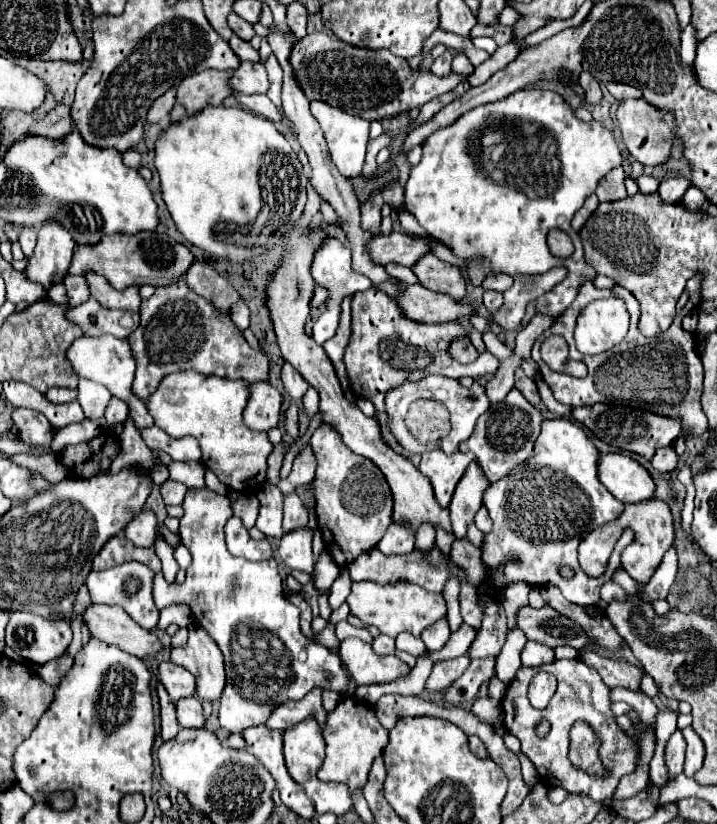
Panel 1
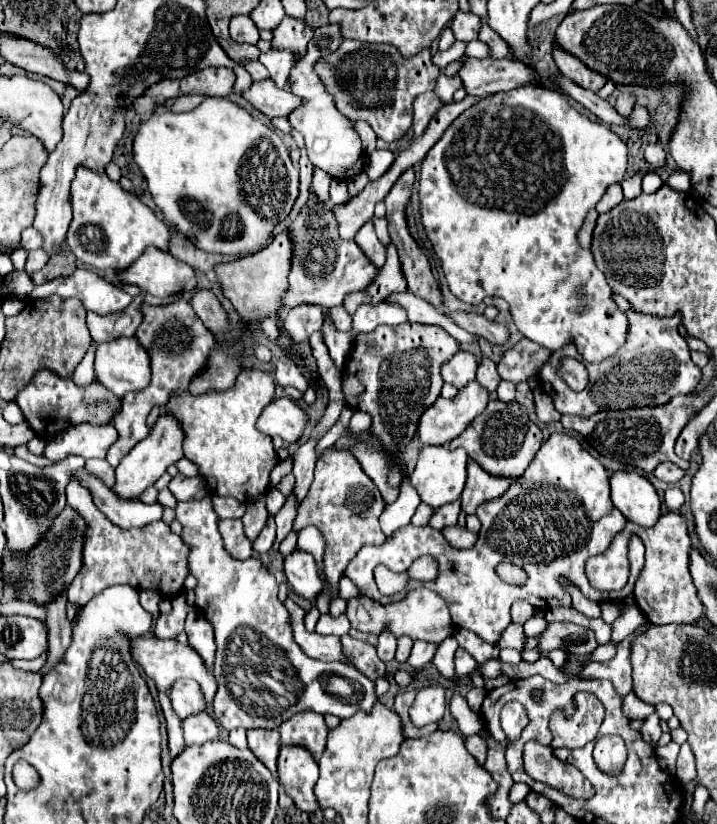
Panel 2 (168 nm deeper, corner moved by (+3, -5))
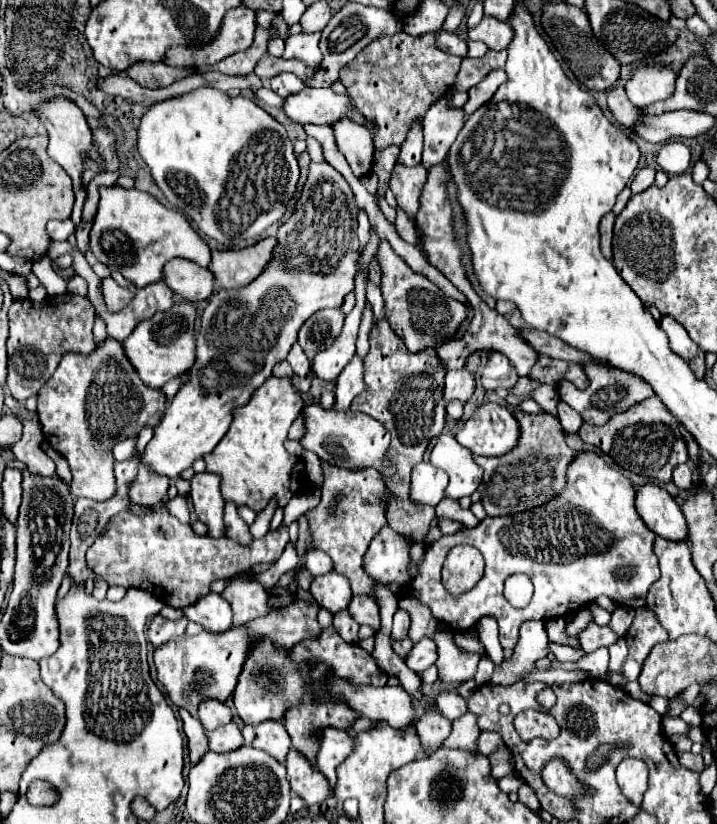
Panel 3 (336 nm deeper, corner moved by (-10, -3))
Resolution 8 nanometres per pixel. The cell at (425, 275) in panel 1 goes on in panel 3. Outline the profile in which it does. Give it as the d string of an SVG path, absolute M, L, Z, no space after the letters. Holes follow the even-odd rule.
M401 163L395 165L391 173L391 191L395 193L397 205L411 217L415 217L419 209L419 195L423 183L427 179L427 171L423 167L405 167Z

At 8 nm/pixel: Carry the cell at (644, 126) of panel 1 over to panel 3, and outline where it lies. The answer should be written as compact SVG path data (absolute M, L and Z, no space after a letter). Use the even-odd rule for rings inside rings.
M647 65L637 69L625 83L627 97L637 107L647 107L657 101L665 101L675 91L677 73L667 65Z

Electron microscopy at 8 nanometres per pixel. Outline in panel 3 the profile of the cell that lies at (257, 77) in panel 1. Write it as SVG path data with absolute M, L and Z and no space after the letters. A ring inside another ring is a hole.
M303 89L285 101L285 113L305 125L305 123L315 123L315 125L333 125L337 119L349 117L353 105L347 95L337 95L335 91L327 89Z

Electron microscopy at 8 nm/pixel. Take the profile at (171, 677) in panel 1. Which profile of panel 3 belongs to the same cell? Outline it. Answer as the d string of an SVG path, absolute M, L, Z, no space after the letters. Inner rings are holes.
M205 699L199 705L199 721L203 723L205 731L213 731L221 725L227 725L233 721L233 711L215 699Z

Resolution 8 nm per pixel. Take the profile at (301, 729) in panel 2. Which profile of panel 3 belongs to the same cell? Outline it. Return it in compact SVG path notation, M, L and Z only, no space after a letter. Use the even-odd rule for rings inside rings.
M333 727L325 729L319 739L319 757L317 757L317 769L325 775L331 789L337 783L335 767L347 759L349 753L353 753L353 737L349 737L345 731L337 731Z

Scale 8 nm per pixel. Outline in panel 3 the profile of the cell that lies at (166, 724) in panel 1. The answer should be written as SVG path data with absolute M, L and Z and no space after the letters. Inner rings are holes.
M183 709L179 711L179 717L183 721L183 731L185 731L187 743L189 743L189 759L191 759L191 763L199 763L203 759L203 755L209 751L209 741L205 735L205 729L197 717L189 715Z

